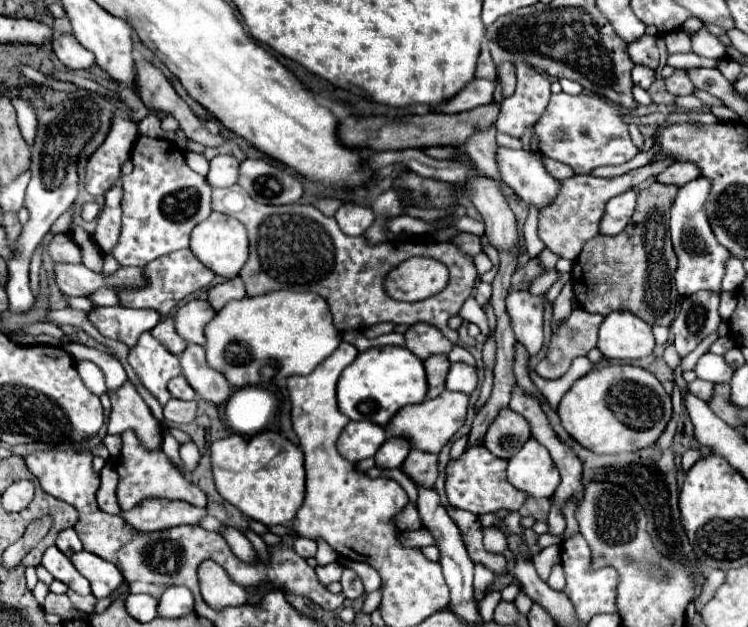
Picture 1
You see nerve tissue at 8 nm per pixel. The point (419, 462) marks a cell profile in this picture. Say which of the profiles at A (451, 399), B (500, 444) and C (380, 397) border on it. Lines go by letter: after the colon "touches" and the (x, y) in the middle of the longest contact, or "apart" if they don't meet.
A: touches (425, 450)
B: apart
C: apart

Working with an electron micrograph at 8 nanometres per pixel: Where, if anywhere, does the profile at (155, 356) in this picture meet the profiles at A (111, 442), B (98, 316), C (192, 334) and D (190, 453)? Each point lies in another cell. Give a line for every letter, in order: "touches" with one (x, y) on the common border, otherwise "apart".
A: apart
B: touches (138, 338)
C: apart
D: apart

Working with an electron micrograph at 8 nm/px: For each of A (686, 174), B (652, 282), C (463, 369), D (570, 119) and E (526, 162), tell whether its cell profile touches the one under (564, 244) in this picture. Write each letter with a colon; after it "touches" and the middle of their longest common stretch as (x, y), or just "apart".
A: touches (663, 169)
B: touches (584, 244)
C: apart
D: touches (583, 173)
E: touches (554, 196)

